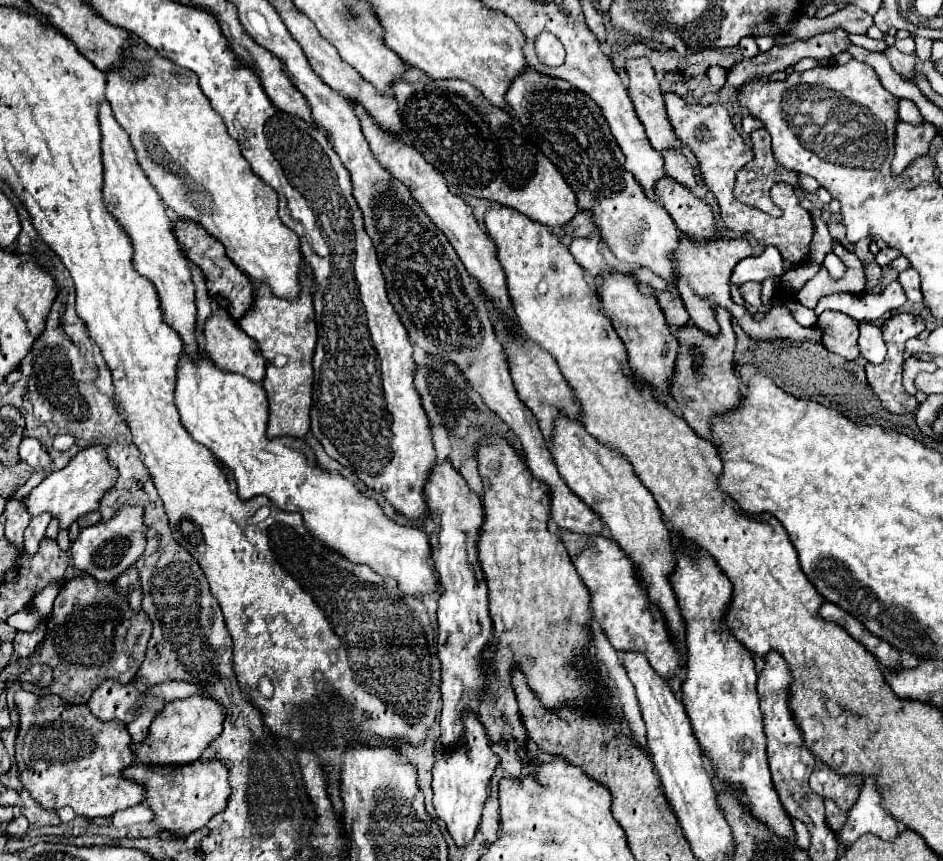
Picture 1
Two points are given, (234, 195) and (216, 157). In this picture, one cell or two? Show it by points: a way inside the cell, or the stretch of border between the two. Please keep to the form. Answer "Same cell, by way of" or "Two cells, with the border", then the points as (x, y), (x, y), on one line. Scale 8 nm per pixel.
Same cell, by way of (231, 194)

